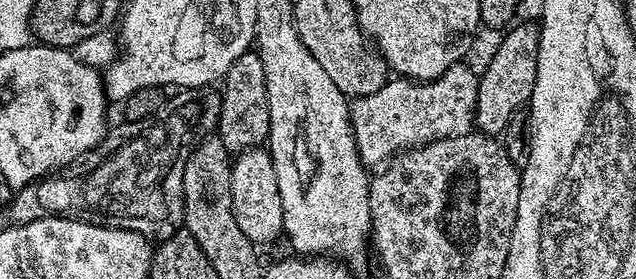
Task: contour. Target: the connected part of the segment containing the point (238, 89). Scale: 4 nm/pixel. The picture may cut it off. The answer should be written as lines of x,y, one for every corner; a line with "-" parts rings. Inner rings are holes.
257,50
246,51
232,63
221,84
220,94
222,108
216,135
226,146
226,150
231,153
241,153
252,147
262,147
270,138
270,110
268,85
264,77
264,61
260,61

